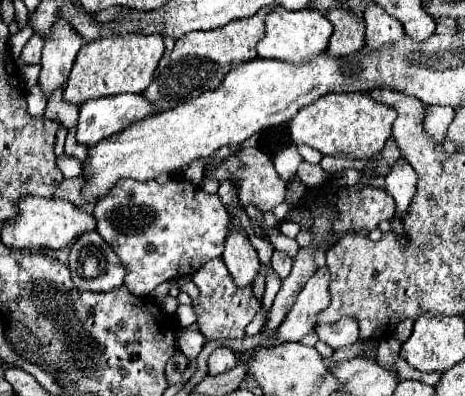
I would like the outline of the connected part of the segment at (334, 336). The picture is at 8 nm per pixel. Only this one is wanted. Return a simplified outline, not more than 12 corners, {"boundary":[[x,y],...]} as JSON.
{"boundary":[[342,317],[320,325],[318,337],[334,351],[358,341],[358,323]]}

